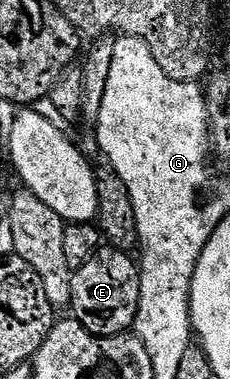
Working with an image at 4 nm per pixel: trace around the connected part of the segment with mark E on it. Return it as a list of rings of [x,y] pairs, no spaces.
[[[105,247],[80,266],[76,274],[72,274],[72,304],[77,305],[82,325],[87,327],[96,337],[116,337],[125,335],[134,328],[140,311],[141,272],[138,262],[129,258],[128,252],[112,247]]]

